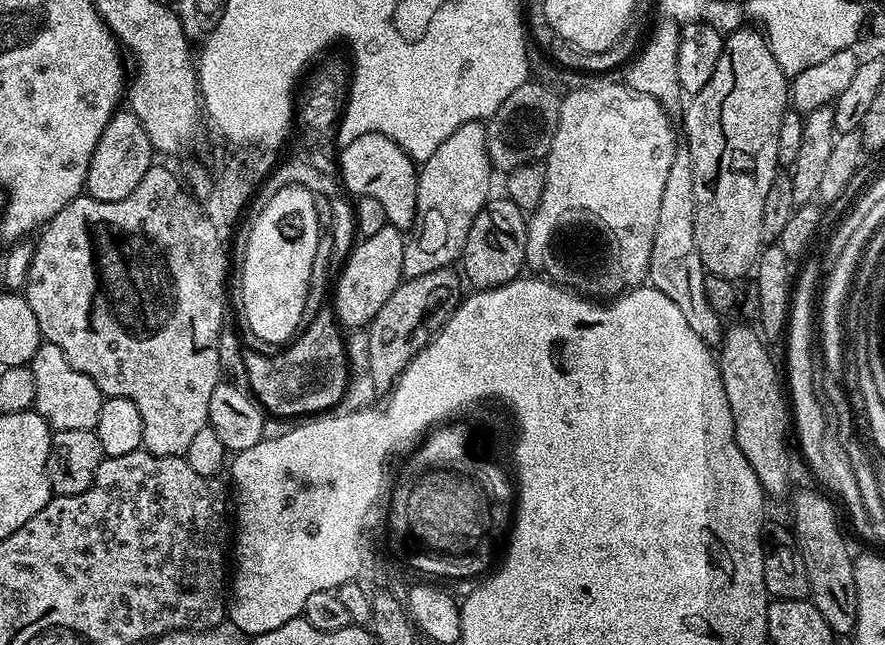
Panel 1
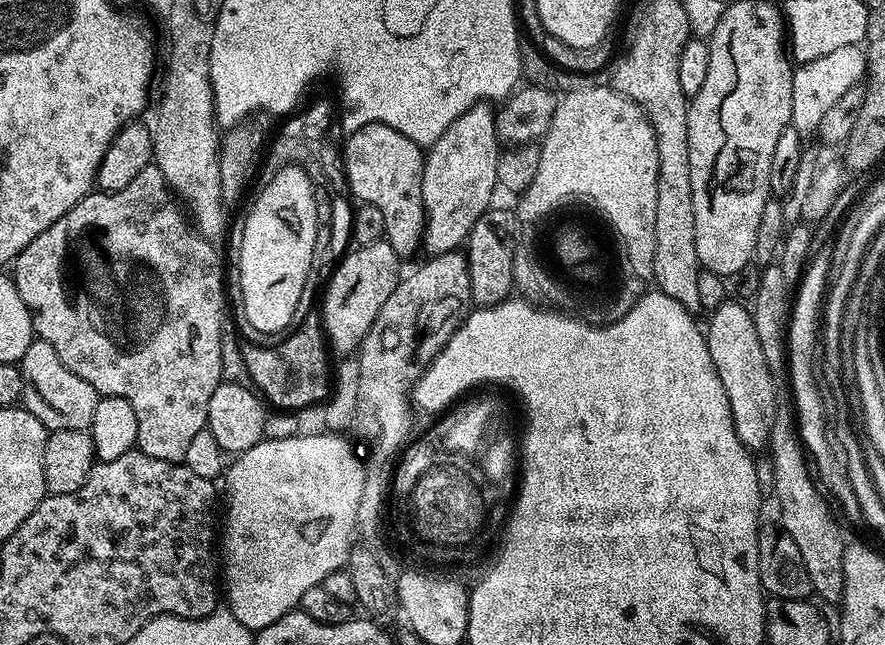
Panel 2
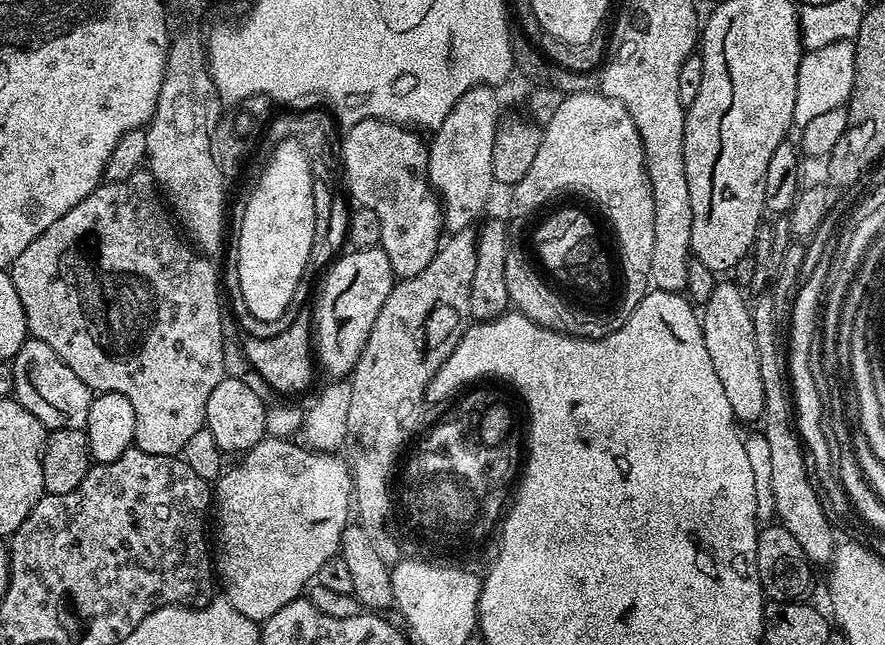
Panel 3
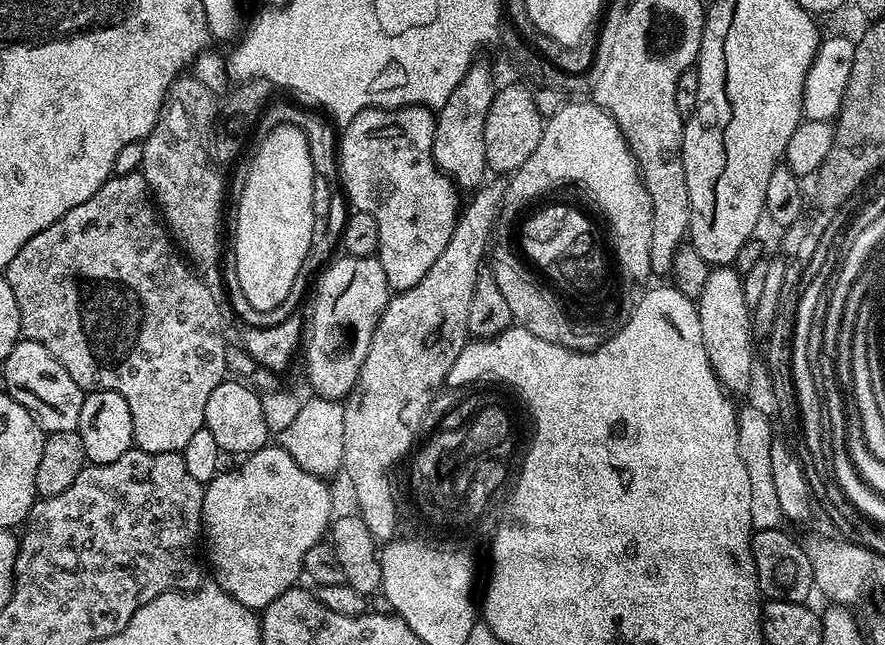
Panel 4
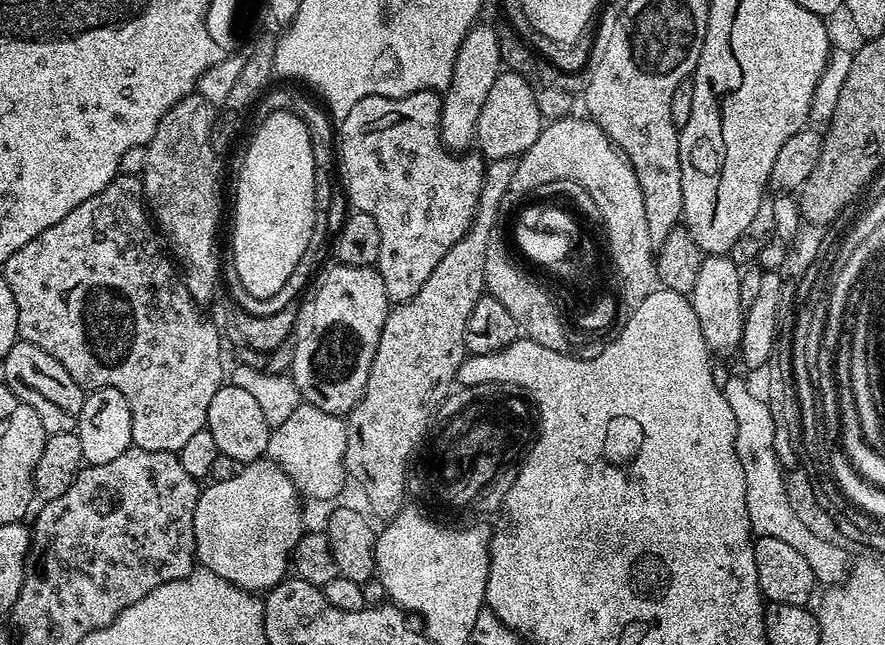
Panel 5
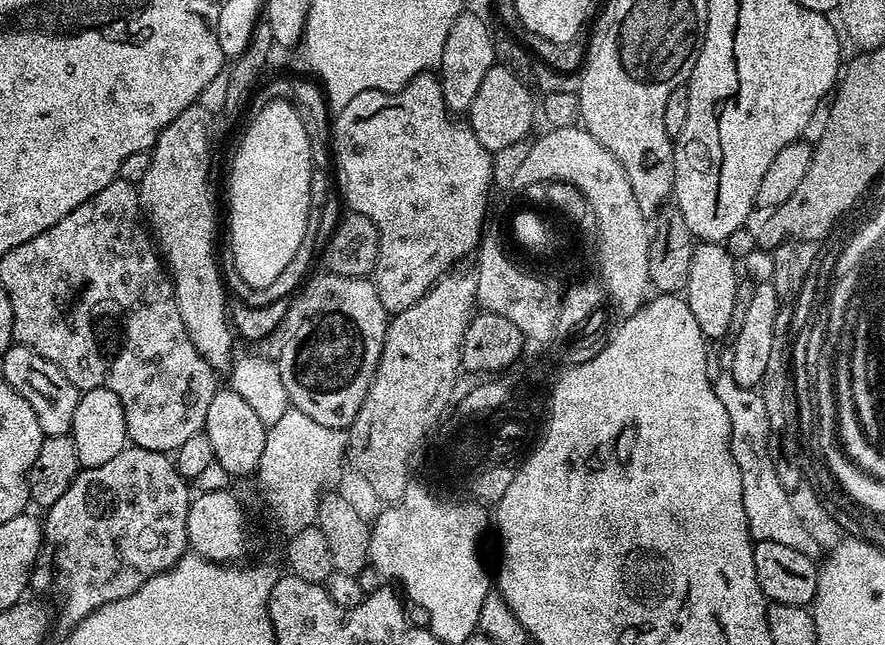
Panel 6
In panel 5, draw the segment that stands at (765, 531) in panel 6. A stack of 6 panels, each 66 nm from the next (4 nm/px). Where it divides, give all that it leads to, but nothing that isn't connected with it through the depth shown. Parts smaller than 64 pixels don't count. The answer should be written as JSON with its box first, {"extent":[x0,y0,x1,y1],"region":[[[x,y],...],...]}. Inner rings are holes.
{"extent":[721,376,850,585],"region":[[[736,376],[723,381],[721,392],[730,410],[734,412],[735,453],[745,475],[746,510],[753,535],[787,542],[794,550],[798,550],[798,554],[802,554],[802,558],[806,558],[806,563],[810,570],[814,570],[821,585],[835,585],[850,567],[849,549],[845,546],[833,547],[832,544],[825,544],[823,539],[811,533],[803,521],[796,517],[789,500],[786,476],[774,450],[774,418],[771,417],[767,401],[750,392],[747,384]]]}

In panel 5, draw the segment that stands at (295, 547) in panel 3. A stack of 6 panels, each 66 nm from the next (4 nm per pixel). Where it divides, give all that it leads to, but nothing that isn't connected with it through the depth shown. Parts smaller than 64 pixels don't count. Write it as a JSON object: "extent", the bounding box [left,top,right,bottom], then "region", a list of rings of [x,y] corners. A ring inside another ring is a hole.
{"extent":[194,458,302,594],"region":[[[267,458],[250,462],[236,471],[240,472],[226,477],[225,480],[213,479],[207,486],[201,487],[198,506],[194,506],[196,558],[203,571],[218,574],[218,578],[247,592],[264,594],[289,575],[292,551],[302,535],[302,497],[283,468]]]}

